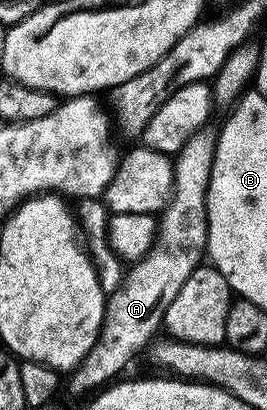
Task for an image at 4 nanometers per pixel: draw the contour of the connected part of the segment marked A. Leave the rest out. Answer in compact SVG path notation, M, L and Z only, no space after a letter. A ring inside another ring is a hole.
M207 130L194 131L174 156L175 186L171 188L171 198L167 200L157 223L157 245L152 246L128 270L131 272L127 280L112 295L110 292L105 303L103 327L99 330L99 342L70 372L73 390L91 391L94 387L100 388L116 380L117 375L130 365L131 358L156 338L155 330L163 327L163 315L173 297L177 297L177 289L181 289L189 273L204 262L207 249L207 186L211 180L217 138L214 130Z

